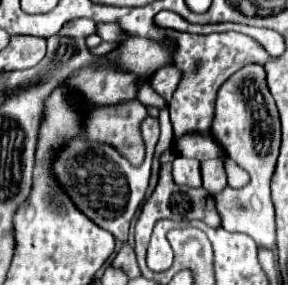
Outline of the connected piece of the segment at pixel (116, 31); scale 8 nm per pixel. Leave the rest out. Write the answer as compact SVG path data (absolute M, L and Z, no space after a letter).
M98 23L98 25L96 25L96 33L98 33L104 41L116 41L116 43L120 43L120 41L126 39L124 31L122 31L116 23Z

